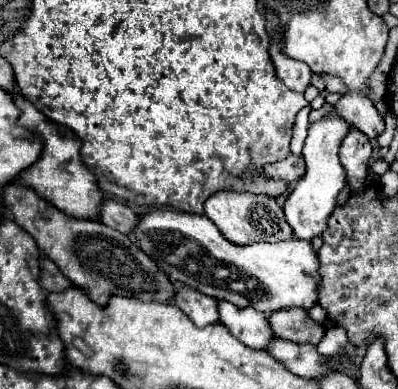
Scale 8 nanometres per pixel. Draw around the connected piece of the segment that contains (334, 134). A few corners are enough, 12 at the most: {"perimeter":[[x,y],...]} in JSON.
{"perimeter":[[349,124],[309,126],[307,170],[283,206],[301,240],[325,232],[347,184],[339,146]]}

